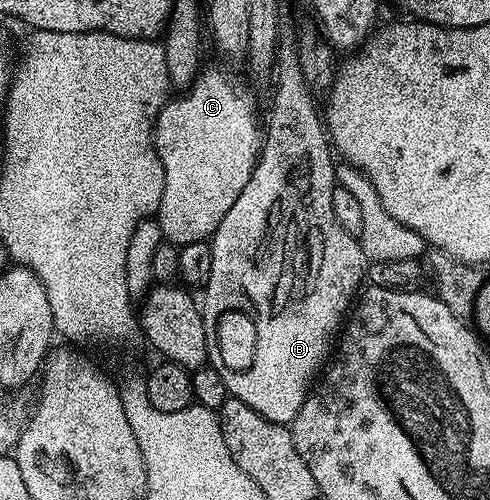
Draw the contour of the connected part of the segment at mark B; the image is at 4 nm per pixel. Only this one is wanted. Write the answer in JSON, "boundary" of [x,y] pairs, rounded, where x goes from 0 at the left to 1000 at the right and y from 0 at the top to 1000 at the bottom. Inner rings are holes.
{"boundary":[[[576,84],[567,92],[561,120],[563,150],[565,184],[557,190],[557,224],[549,230],[549,254],[545,246],[537,262],[533,312],[524,318],[512,362],[504,362],[504,370],[496,370],[496,386],[488,386],[480,410],[471,410],[471,418],[463,418],[463,434],[455,434],[455,442],[447,442],[447,458],[439,458],[439,466],[431,474],[427,486],[431,510],[429,554],[414,576],[418,600],[412,596],[406,612],[410,616],[410,638],[418,644],[422,706],[427,708],[424,732],[437,734],[447,746],[447,754],[455,754],[455,770],[467,782],[469,792],[496,802],[496,810],[520,818],[520,826],[529,826],[545,842],[590,850],[596,848],[598,836],[610,826],[610,818],[641,772],[651,744],[665,732],[667,720],[682,700],[684,680],[714,628],[716,608],[747,556],[749,520],[731,472],[708,466],[708,458],[700,458],[700,450],[692,450],[692,442],[684,442],[684,418],[680,416],[680,376],[688,354],[688,334],[684,324],[680,326],[684,310],[676,300],[676,288],[667,276],[663,248],[653,230],[649,208],[647,214],[639,208],[639,190],[631,184],[631,174],[635,176],[633,160],[624,158],[618,138],[610,130],[606,98],[596,84]]]}

